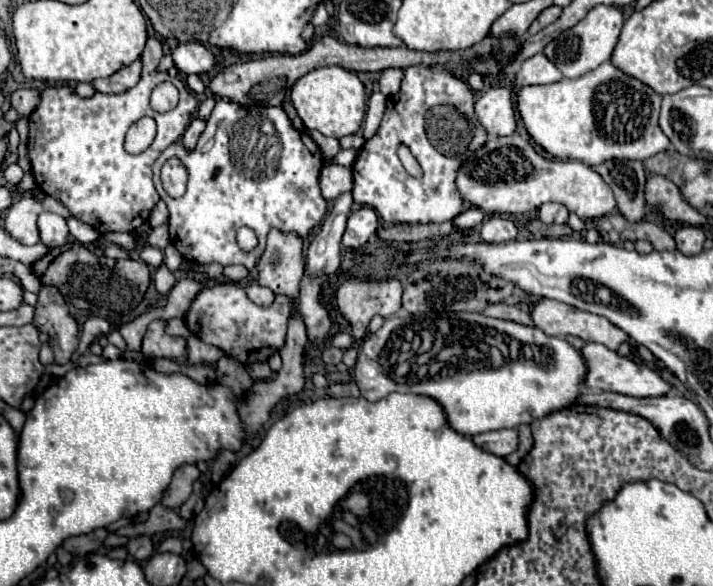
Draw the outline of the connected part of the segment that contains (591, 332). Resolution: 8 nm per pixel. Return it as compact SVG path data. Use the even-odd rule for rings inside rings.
M540 297L532 309L530 309L530 315L532 315L532 321L536 327L540 327L546 335L556 335L556 337L566 337L566 335L578 335L582 337L584 341L596 341L596 343L602 343L606 345L608 349L618 349L618 345L622 341L628 339L628 335L612 325L606 317L600 317L600 315L594 315L594 313L588 313L588 311L580 311L576 307L570 307L566 303L560 303L560 301L554 301L554 299L546 299L546 297Z

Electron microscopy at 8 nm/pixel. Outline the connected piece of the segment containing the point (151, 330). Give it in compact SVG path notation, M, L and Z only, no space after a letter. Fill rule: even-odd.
M152 321L142 341L142 353L148 357L182 359L186 353L186 341L182 337L170 337L164 331L164 321Z

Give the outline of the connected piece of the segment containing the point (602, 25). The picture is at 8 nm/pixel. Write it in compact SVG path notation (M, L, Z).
M596 5L580 23L576 23L572 29L560 33L552 43L548 43L544 55L562 71L564 77L580 77L612 57L612 51L618 43L618 35L622 31L622 23L624 15L620 7Z

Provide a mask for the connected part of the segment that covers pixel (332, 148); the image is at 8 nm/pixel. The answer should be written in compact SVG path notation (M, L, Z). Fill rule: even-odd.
M308 131L308 135L318 143L324 159L334 159L334 157L342 151L340 141L334 139L334 137L326 137L326 135L322 135L320 131Z

